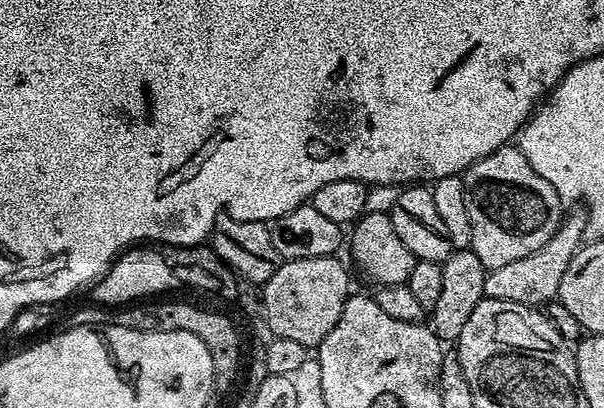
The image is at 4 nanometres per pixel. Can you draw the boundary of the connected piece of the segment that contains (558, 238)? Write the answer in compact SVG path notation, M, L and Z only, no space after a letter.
M576 206L572 213L561 219L558 230L534 254L526 254L526 258L518 258L518 262L509 262L507 266L487 269L484 278L484 294L487 299L502 302L518 302L527 308L540 308L555 301L558 297L558 286L562 286L562 274L566 274L566 266L570 266L570 258L585 241L586 212L583 207Z

